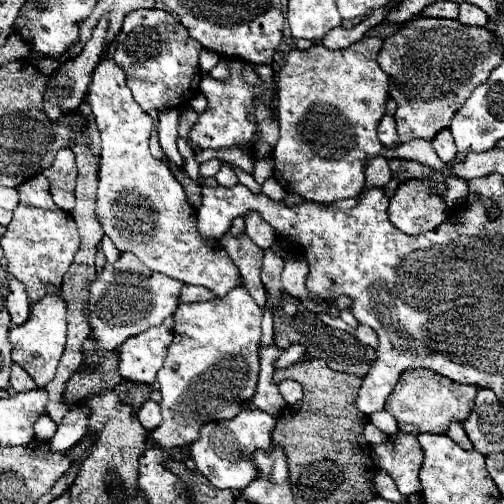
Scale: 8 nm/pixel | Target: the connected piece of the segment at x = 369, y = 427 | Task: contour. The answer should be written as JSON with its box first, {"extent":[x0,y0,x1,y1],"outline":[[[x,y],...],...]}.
{"extent":[362,422,388,444],"outline":[[[368,422],[366,426],[364,426],[364,430],[362,430],[362,436],[370,442],[370,444],[382,444],[388,436],[382,432],[382,430],[378,430],[372,422]]]}

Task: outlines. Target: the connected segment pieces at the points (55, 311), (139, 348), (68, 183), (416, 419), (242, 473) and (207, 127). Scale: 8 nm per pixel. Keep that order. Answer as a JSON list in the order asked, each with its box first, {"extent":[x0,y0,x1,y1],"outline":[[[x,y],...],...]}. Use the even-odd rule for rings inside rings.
[{"extent":[8,290,66,388],"outline":[[[50,290],[44,300],[34,304],[30,310],[30,318],[24,324],[14,326],[8,334],[8,338],[14,346],[12,360],[34,378],[38,388],[46,388],[46,384],[56,374],[56,366],[60,362],[60,356],[64,352],[64,344],[66,344],[66,304],[62,302],[60,292],[54,294]]]},{"extent":[118,324,172,384],"outline":[[[164,324],[152,326],[140,336],[130,336],[120,346],[118,370],[122,378],[138,384],[154,384],[156,372],[162,368],[168,346],[172,344],[172,330]]]},{"extent":[42,148,76,212],"outline":[[[62,148],[52,166],[42,172],[50,180],[50,194],[62,210],[70,212],[74,208],[74,180],[76,180],[76,162],[70,148]]]},{"extent":[386,370,478,434],"outline":[[[406,370],[402,372],[396,388],[386,400],[386,410],[398,420],[398,428],[408,434],[446,434],[452,422],[464,422],[474,408],[478,388],[458,384],[432,370]]]},{"extent":[190,408,276,490],"outline":[[[242,408],[240,414],[236,414],[230,420],[212,420],[200,428],[200,438],[190,444],[190,454],[196,462],[196,470],[204,474],[216,488],[228,488],[238,490],[250,484],[256,476],[256,468],[250,464],[252,454],[256,448],[270,448],[270,438],[274,430],[276,418],[264,410],[248,410]],[[240,440],[244,440],[244,464],[240,464]],[[252,440],[256,440],[256,448],[252,448]]]},{"extent":[190,64,256,150],"outline":[[[232,64],[232,80],[224,80],[224,84],[220,84],[220,80],[214,80],[210,76],[202,76],[200,92],[208,98],[208,110],[198,116],[198,122],[190,132],[190,140],[196,142],[200,148],[230,148],[242,144],[252,150],[256,138],[254,136],[256,120],[234,120],[240,116],[246,98],[246,86],[244,80],[240,78],[240,68]]]}]

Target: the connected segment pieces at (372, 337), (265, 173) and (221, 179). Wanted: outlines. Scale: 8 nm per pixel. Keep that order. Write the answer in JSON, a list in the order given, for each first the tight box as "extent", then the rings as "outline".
[{"extent":[356,326,378,348],"outline":[[[358,326],[356,328],[356,338],[362,342],[362,344],[366,344],[366,346],[372,346],[372,348],[376,348],[378,346],[378,334],[372,330],[372,328],[368,328],[368,326]]]},{"extent":[254,158,272,184],"outline":[[[264,158],[264,160],[258,160],[256,162],[256,168],[254,168],[254,178],[258,184],[264,184],[266,178],[272,176],[272,158]]]},{"extent":[216,164,238,186],"outline":[[[224,164],[220,168],[220,172],[216,174],[216,180],[220,186],[236,186],[238,184],[238,176],[234,172],[234,166],[232,164]]]}]

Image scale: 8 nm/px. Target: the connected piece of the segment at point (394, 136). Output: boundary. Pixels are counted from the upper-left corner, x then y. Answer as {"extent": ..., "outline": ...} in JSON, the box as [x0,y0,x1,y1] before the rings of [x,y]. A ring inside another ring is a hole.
{"extent":[378,116,400,148],"outline":[[[384,116],[382,118],[382,122],[380,122],[380,128],[378,128],[378,138],[380,138],[380,142],[386,146],[386,148],[396,148],[396,146],[400,146],[400,142],[398,142],[398,132],[396,132],[396,120],[392,118],[392,116]]]}

